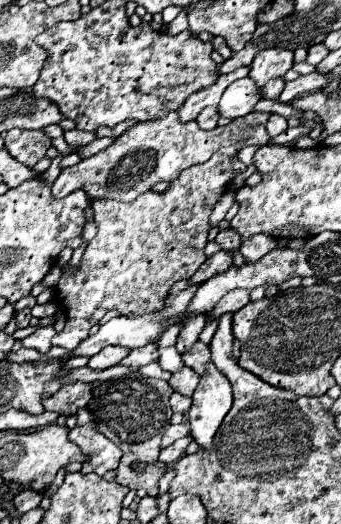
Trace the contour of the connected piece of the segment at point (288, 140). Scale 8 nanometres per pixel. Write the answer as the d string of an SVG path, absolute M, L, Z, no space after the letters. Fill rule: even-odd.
M299 125L297 127L288 127L283 133L271 138L270 144L290 145L294 143L303 134L309 135L311 128Z

